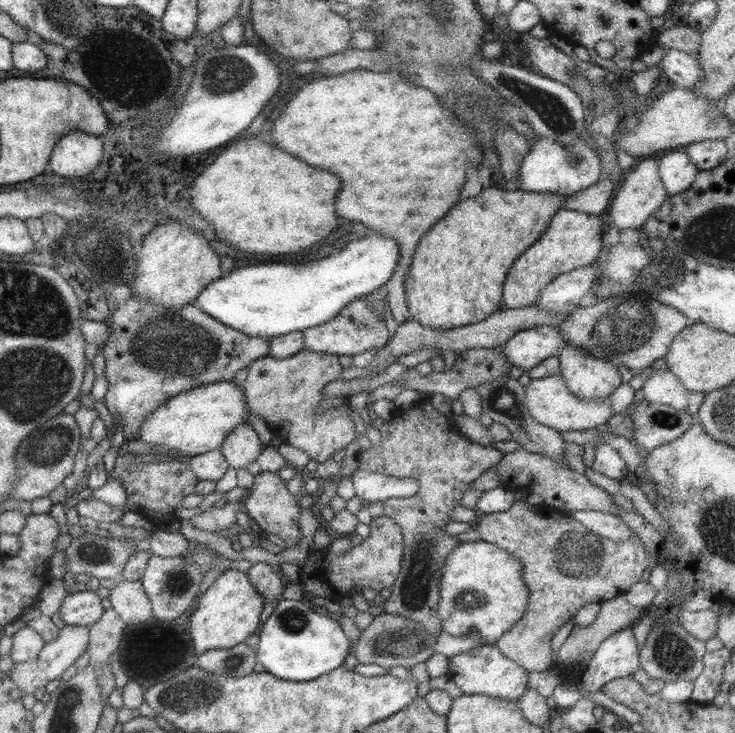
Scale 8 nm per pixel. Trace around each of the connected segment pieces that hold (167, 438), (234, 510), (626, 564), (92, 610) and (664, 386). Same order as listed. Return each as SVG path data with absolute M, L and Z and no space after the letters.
M232 381L198 386L168 399L152 415L148 415L141 426L140 439L154 446L176 448L190 457L219 450L230 432L248 423L248 408L245 393Z
M243 500L222 502L192 517L190 522L198 530L218 532L236 524L236 516L242 510L245 510Z
M546 504L540 505L540 510L542 508L544 512L540 514L544 514L544 522L549 522L548 529L540 530L540 526L532 526L531 555L524 554L520 542L516 542L516 534L512 534L512 530L520 530L520 522L516 522L512 514L481 514L474 523L482 540L520 558L525 584L531 594L528 609L522 619L503 634L495 645L504 656L530 672L551 668L551 642L562 623L573 619L578 610L587 604L600 603L624 594L632 586L638 585L640 576L648 566L659 564L658 559L646 553L642 540L636 534L626 542L610 541L586 529L581 522L563 511Z
M92 589L74 593L63 592L61 597L63 603L58 614L66 625L90 627L104 615L102 599Z
M655 371L644 383L644 399L649 403L672 406L676 410L696 416L707 396L702 392L691 392L684 388L671 371Z

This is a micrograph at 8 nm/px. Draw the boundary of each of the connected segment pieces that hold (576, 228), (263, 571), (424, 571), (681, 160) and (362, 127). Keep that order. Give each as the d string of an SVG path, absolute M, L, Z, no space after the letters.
M558 209L540 238L515 260L508 271L503 286L501 308L519 309L535 304L544 287L558 275L573 271L578 267L588 266L596 261L604 249L602 237L605 232L604 224L598 215Z
M265 562L252 563L247 573L252 584L255 584L258 592L265 598L264 604L276 600L280 602L284 585L280 581L281 575L277 565L270 565Z
M424 398L415 407L403 411L400 416L391 418L389 422L379 428L382 440L372 444L368 451L361 451L358 459L358 468L368 472L380 472L394 477L412 478L419 484L419 489L413 497L388 498L383 501L385 515L393 518L400 526L403 534L403 561L401 571L398 573L396 582L391 586L392 594L382 605L386 614L408 618L422 625L435 637L442 632L442 623L436 616L440 602L439 584L441 574L448 555L460 546L461 540L456 535L450 535L444 531L444 526L451 521L450 515L464 492L473 486L473 483L492 466L502 461L504 452L490 445L472 442L454 428L448 416L440 413L427 398Z
M682 149L669 150L660 160L659 173L669 195L688 190L700 171Z
M396 68L381 73L362 69L332 75L332 78L321 76L306 84L286 104L280 118L274 122L272 138L274 144L282 150L342 178L342 190L336 202L338 216L362 222L370 230L378 232L378 235L391 238L399 244L401 257L384 290L393 318L399 325L408 321L411 315L407 305L405 276L415 248L424 232L428 232L440 218L444 218L446 212L458 202L468 180L468 170L482 164L484 150L482 146L476 146L478 140L470 140L470 130L464 128L466 122L460 124L458 116L454 118L454 114L448 114L430 90L400 78L396 72Z

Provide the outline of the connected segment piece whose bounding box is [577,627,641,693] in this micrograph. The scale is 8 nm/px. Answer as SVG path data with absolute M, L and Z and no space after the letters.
M631 627L617 631L616 634L605 638L593 652L589 666L577 685L583 691L595 693L597 690L603 690L603 686L611 680L632 676L641 667L640 649Z

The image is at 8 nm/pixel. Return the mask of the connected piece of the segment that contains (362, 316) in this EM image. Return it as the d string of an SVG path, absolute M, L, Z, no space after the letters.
M358 298L349 302L334 318L319 326L312 326L302 331L304 350L314 353L327 353L336 356L354 356L368 349L382 349L389 338L385 316L379 316L368 305L367 301Z

